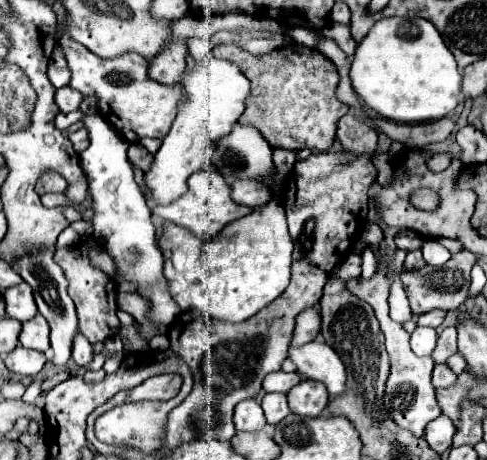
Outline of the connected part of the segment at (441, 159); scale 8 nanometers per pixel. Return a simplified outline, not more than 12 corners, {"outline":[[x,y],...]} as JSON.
{"outline":[[433,153],[427,159],[431,171],[443,171],[451,163],[449,153]]}

